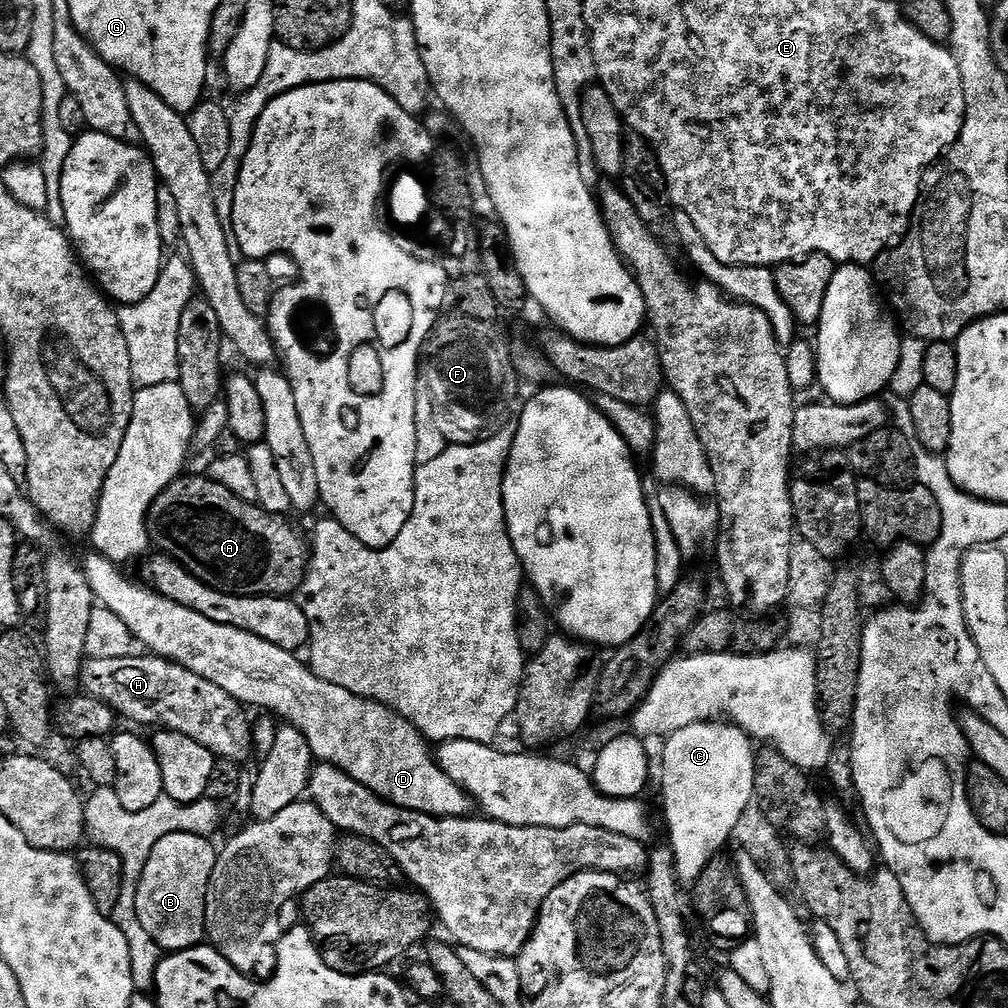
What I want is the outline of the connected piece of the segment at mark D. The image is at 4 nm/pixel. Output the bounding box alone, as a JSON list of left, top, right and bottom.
[82,550,473,816]

